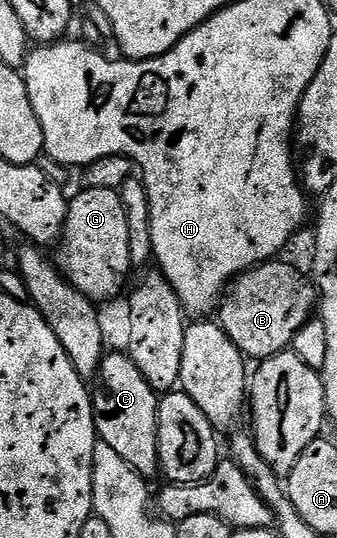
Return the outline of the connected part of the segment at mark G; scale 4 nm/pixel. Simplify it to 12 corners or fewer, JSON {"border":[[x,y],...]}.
{"border":[[118,191],[67,205],[57,266],[86,299],[133,270]]}

